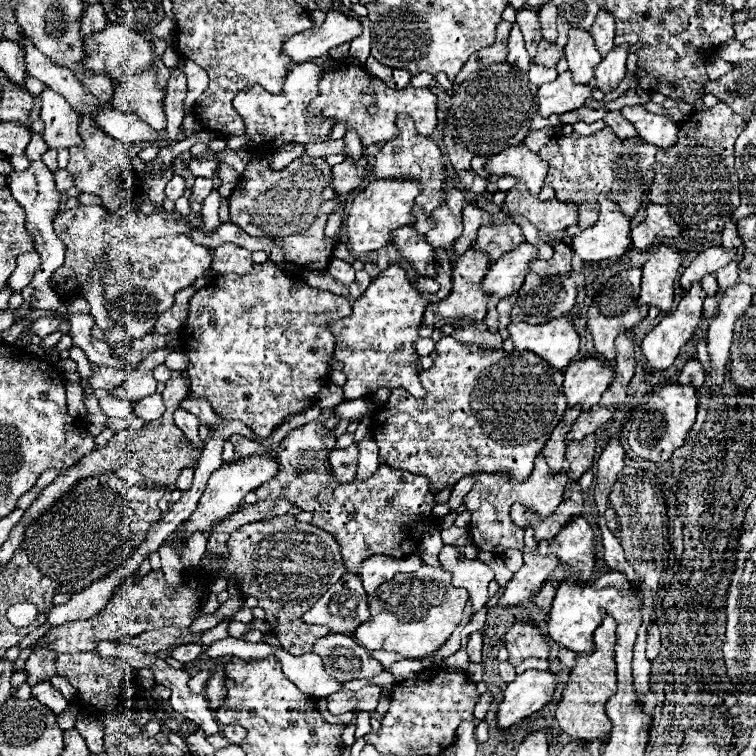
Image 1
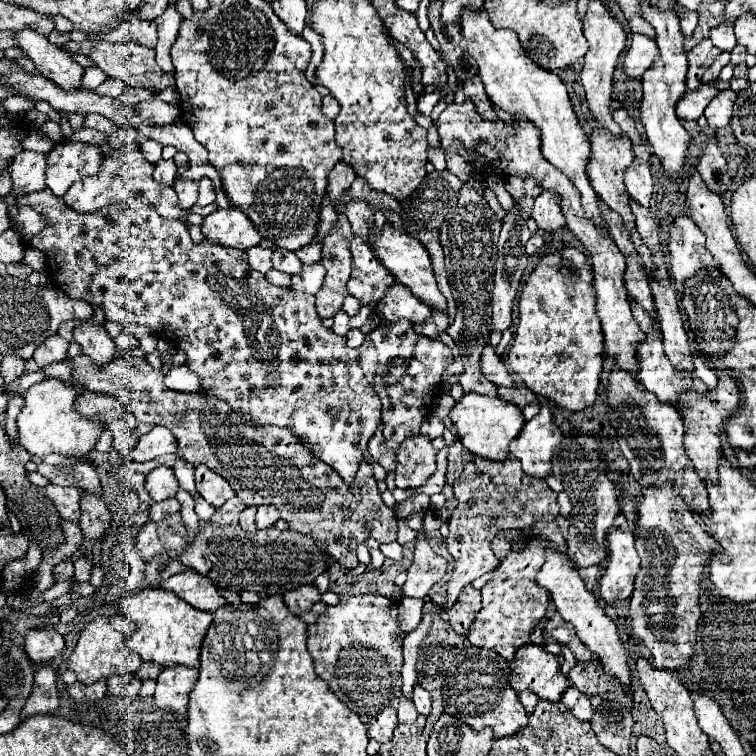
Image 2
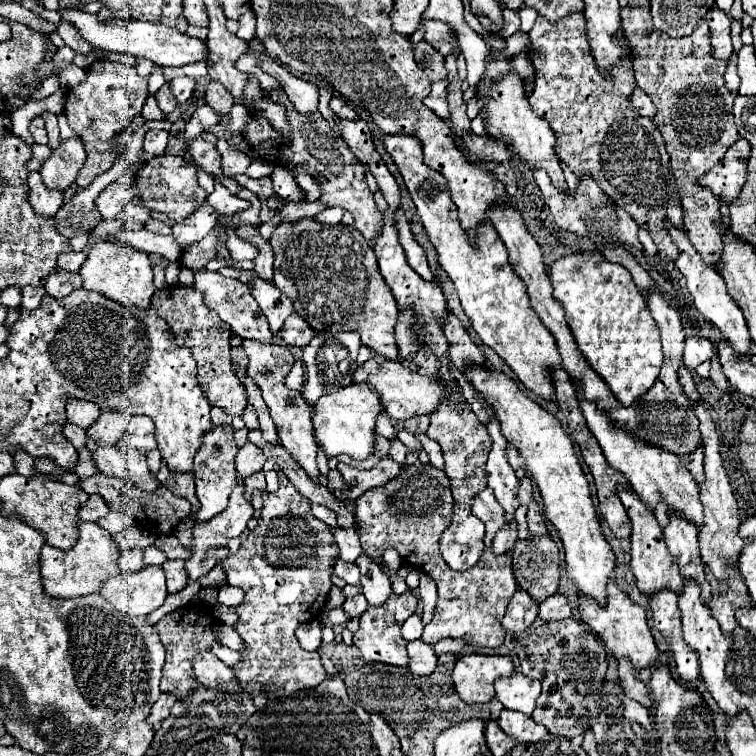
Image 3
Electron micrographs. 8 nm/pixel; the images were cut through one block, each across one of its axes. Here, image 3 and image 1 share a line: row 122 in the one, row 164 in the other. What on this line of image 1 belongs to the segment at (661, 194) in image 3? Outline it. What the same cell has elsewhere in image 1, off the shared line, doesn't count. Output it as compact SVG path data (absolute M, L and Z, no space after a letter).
M606 126L592 136L554 136L538 154L550 166L546 184L556 190L556 198L578 204L578 226L584 230L598 218L598 196L614 200L622 208L624 216L636 216L640 204L644 202L642 196L650 190L654 180L658 148L644 142L640 136L622 140Z

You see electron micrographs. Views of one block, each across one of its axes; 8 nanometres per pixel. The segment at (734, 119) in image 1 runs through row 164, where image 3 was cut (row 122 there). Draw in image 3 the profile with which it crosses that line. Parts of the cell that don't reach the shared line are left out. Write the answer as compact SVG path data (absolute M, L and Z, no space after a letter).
M626 6L620 12L624 34L634 52L636 84L656 104L654 124L660 128L666 150L670 154L670 168L678 186L678 196L684 214L684 230L710 266L720 258L720 210L716 196L698 180L718 164L726 150L738 140L738 130L732 118L732 104L738 92L726 88L726 62L710 56L710 30L706 20L700 20L694 32L686 38L670 38L652 24L650 10Z

